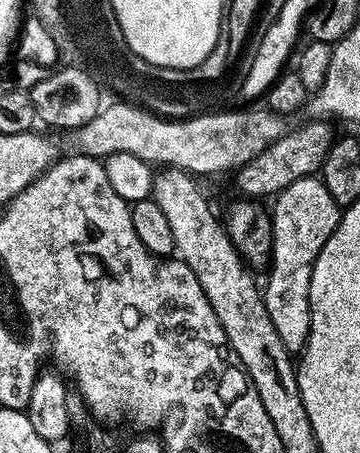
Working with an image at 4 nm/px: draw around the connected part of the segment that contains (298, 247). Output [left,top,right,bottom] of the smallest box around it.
[264,175,340,354]

